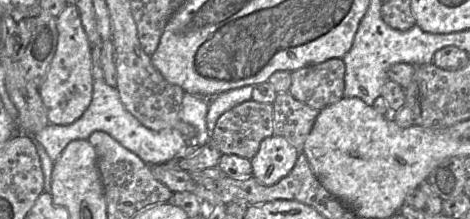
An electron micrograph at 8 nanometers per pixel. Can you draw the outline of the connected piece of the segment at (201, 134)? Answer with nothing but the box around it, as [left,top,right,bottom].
[178,93,212,146]

